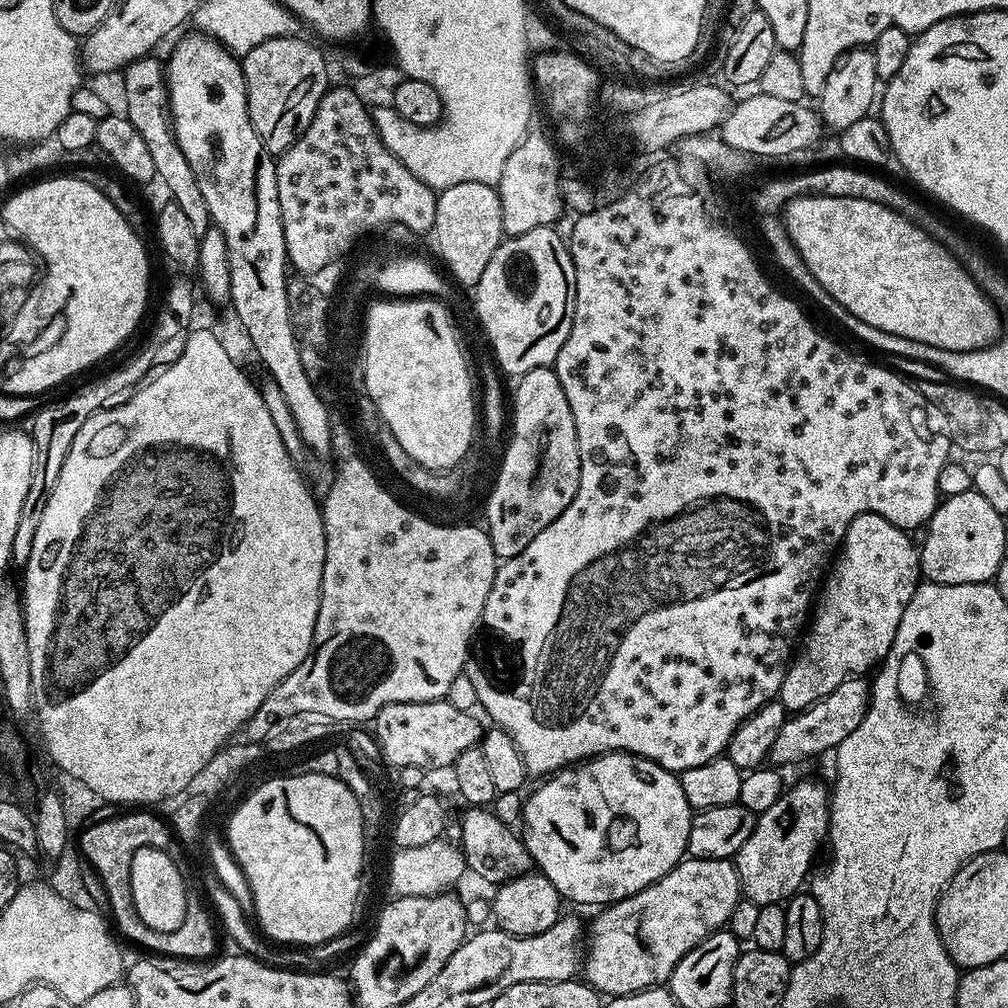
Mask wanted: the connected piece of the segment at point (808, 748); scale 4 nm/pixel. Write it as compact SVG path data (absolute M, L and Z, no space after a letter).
M860 674L853 675L844 680L842 686L830 690L826 698L814 702L803 712L789 715L784 721L782 730L778 730L778 738L774 738L774 746L770 746L768 760L773 765L800 764L811 756L820 756L823 752L831 753L858 726L862 726L862 718L866 716L866 710L870 703L869 681Z

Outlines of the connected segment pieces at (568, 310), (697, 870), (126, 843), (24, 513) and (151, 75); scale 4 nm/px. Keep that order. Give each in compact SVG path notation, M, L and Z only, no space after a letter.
M552 226L526 230L526 234L507 237L494 250L494 258L486 262L482 278L476 283L476 316L492 343L492 352L501 373L509 372L513 378L525 376L535 368L555 365L558 350L566 342L572 325L572 315L576 309L576 271L572 256L568 252L565 237L556 233Z
M681 860L658 882L597 911L596 921L586 932L583 979L608 998L667 985L674 966L698 942L727 925L730 910L741 898L732 860Z
M128 810L125 816L108 816L105 820L100 820L97 824L89 823L87 827L79 833L80 844L78 843L78 851L86 861L87 867L96 871L96 876L100 879L100 884L104 887L104 896L108 899L108 908L112 911L110 915L111 923L114 925L115 931L125 936L126 939L132 940L132 944L137 949L144 950L144 940L156 940L156 932L150 930L150 926L146 926L146 922L142 922L142 918L138 918L138 910L134 906L134 898L132 897L132 887L130 886L130 878L128 877L128 867L132 861L132 856L138 854L138 850L143 848L163 848L167 849L168 836L170 840L170 828L167 823L159 815L153 814L148 810Z
M184 280L174 281L172 288L176 292L165 294L164 309L160 312L156 332L149 334L144 349L137 356L130 357L121 368L114 369L105 380L100 380L97 384L88 384L85 388L78 389L73 396L68 396L65 400L50 405L49 408L41 407L33 415L34 424L32 428L30 427L30 435L35 446L35 462L32 467L30 487L22 504L21 517L18 518L17 533L14 534L12 561L15 565L23 566L28 563L30 550L33 549L34 533L42 522L43 511L46 510L46 502L49 501L50 494L54 494L54 486L58 486L58 474L62 474L62 462L66 462L66 454L70 454L70 446L74 446L74 438L78 430L82 430L85 422L113 399L112 392L127 393L135 389L145 377L167 368L178 359L182 350L186 350L190 328L188 323L192 320L192 296L184 292L188 288Z
M155 55L143 56L123 69L124 76L124 108L128 121L142 134L146 146L150 149L156 180L164 183L169 192L171 203L177 204L186 214L194 234L200 237L212 224L212 216L208 213L206 198L202 198L202 189L198 187L198 178L194 178L194 170L190 170L190 162L186 162L186 154L182 154L182 146L178 146L176 135L172 133L172 117L168 110L168 81L163 63L155 60Z

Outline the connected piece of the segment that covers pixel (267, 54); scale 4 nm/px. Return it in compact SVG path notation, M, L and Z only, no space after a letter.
M289 34L270 38L243 53L242 67L250 122L258 138L262 138L264 149L273 158L279 157L310 126L318 102L330 87L328 64L310 41L303 40L300 34Z

